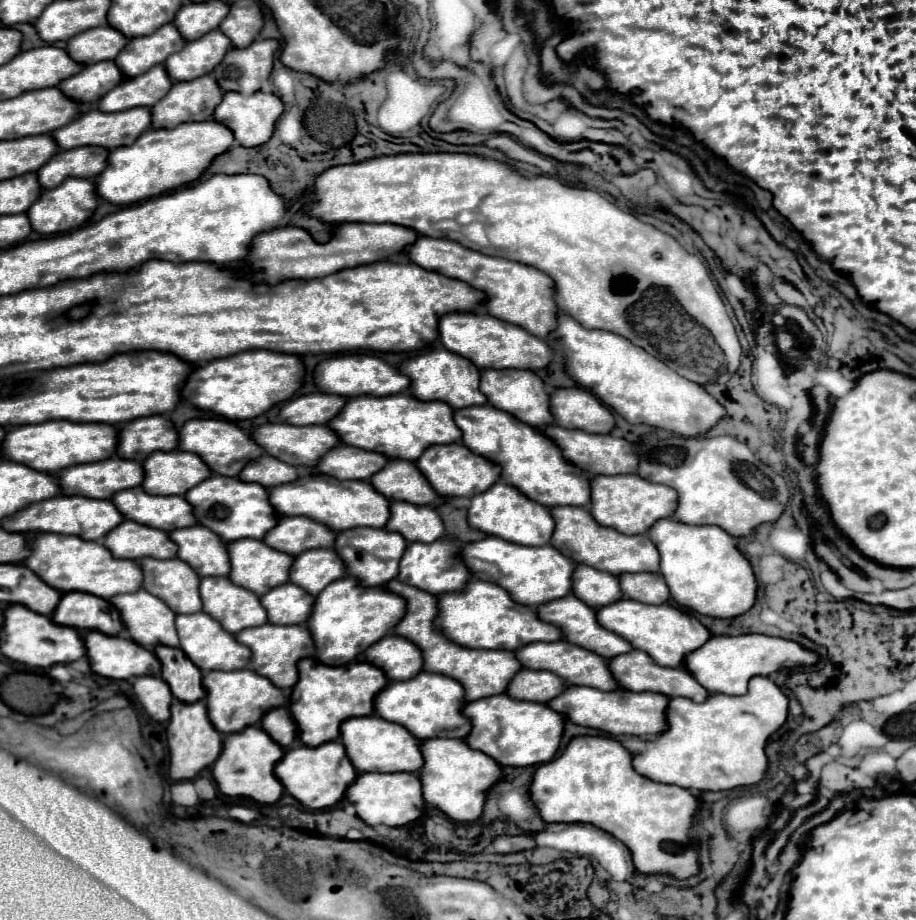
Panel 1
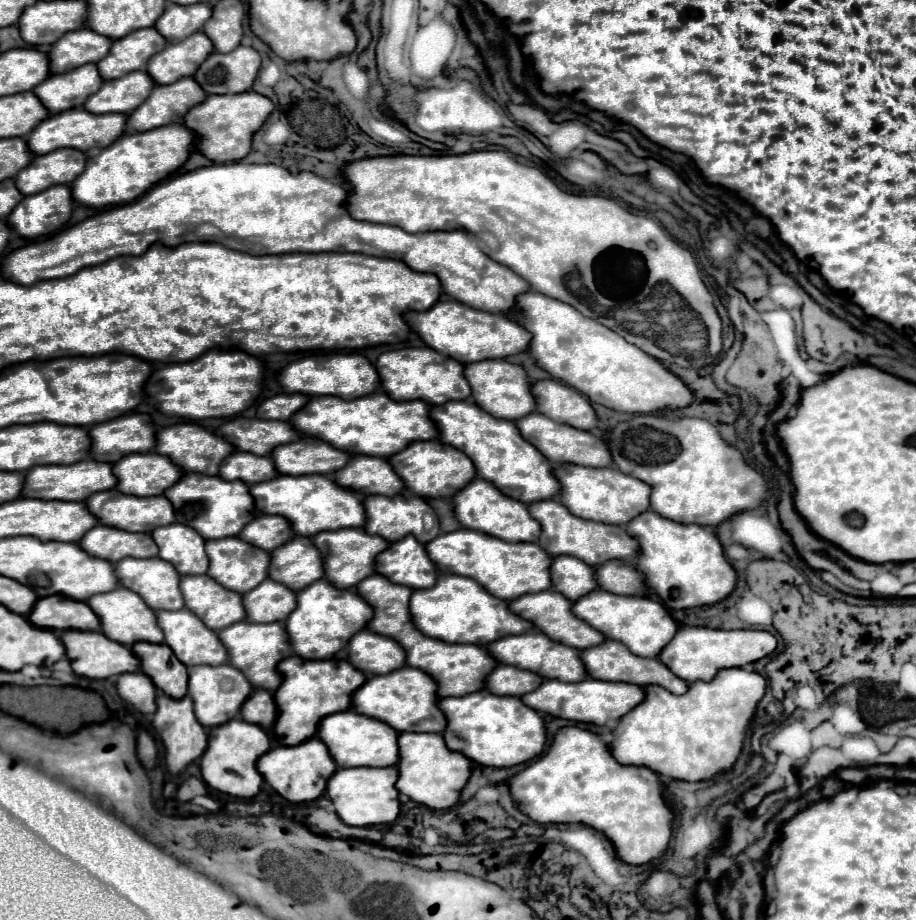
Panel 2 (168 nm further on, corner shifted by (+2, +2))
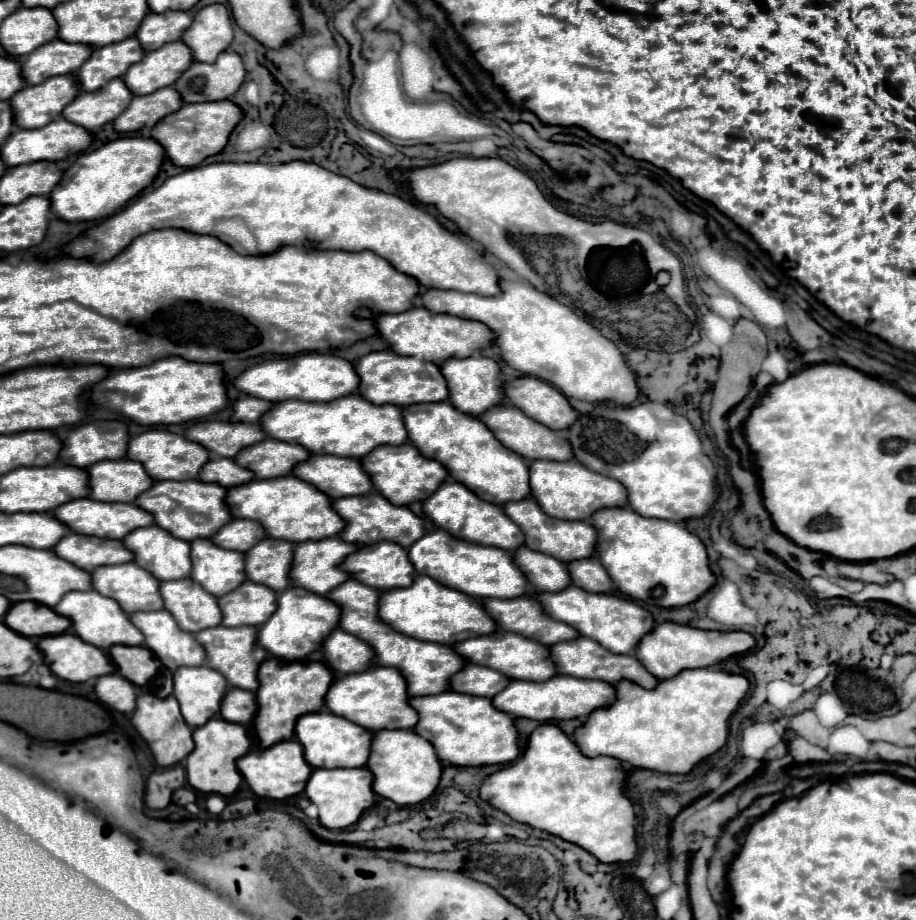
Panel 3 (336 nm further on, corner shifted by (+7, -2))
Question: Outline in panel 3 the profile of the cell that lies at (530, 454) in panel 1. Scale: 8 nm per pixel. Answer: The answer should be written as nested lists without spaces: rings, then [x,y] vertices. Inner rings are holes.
[[[435,402],[405,408],[403,420],[409,440],[419,452],[427,458],[439,460],[455,480],[467,484],[467,488],[471,488],[481,500],[503,506],[531,496],[529,464],[523,456],[505,448],[479,418],[459,412],[451,402]]]

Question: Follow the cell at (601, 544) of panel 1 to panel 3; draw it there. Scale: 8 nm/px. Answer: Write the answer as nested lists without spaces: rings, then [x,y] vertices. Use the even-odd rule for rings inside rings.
[[[527,498],[521,502],[511,502],[503,506],[507,516],[525,532],[525,544],[527,548],[535,550],[535,552],[543,552],[549,556],[555,556],[563,562],[573,562],[573,560],[583,560],[583,558],[591,558],[593,554],[597,554],[597,536],[599,532],[595,532],[595,526],[591,522],[569,522],[569,520],[555,520],[551,516],[547,516],[543,512],[543,508],[539,508],[539,502],[535,498]]]

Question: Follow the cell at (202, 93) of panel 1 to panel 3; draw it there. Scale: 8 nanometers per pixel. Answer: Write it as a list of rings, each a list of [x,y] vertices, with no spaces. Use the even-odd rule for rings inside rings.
[[[161,88],[159,92],[147,96],[133,96],[127,110],[115,118],[113,126],[117,132],[137,132],[137,130],[151,130],[159,120],[177,112],[183,106],[183,100],[175,88]]]

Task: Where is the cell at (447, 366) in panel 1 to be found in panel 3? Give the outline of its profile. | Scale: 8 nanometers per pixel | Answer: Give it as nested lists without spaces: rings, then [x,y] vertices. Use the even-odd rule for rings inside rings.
[[[391,350],[371,352],[363,356],[357,364],[357,374],[361,378],[359,394],[373,404],[395,404],[411,406],[421,402],[445,402],[449,400],[447,380],[433,362],[425,362],[413,356],[399,356]]]

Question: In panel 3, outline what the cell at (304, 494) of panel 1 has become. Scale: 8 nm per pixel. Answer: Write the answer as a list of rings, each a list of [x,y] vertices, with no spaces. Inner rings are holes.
[[[281,476],[271,480],[251,480],[227,490],[227,506],[235,518],[257,520],[265,526],[271,538],[281,538],[293,544],[339,536],[345,520],[335,512],[327,494],[297,476]]]

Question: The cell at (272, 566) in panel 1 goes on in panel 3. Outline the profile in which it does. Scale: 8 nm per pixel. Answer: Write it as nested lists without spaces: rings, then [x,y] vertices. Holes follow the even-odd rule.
[[[211,540],[191,542],[191,562],[191,578],[217,598],[237,590],[247,580],[245,554],[225,550]]]

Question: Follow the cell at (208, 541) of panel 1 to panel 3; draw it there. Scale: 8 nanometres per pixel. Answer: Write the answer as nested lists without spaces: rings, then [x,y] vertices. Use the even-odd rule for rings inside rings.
[[[159,526],[137,528],[123,538],[123,544],[135,552],[135,562],[149,570],[157,580],[179,580],[191,576],[193,564],[189,542],[171,536]]]

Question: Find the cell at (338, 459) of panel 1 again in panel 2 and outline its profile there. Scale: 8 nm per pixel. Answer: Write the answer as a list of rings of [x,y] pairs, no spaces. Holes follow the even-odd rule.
[[[300,438],[290,444],[280,444],[272,450],[270,458],[280,474],[332,474],[346,466],[348,454],[324,444],[322,440]]]

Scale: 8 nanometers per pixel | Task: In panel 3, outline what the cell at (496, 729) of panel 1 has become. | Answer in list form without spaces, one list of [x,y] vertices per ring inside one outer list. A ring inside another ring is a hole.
[[[443,692],[443,696],[421,696],[421,698],[411,698],[409,704],[417,710],[419,722],[413,728],[419,736],[429,740],[433,748],[437,750],[437,756],[443,760],[443,764],[451,766],[493,766],[493,764],[509,764],[519,758],[521,748],[519,748],[519,730],[515,726],[515,720],[507,712],[499,712],[493,704],[491,698],[479,698],[471,694],[461,694],[461,692]]]

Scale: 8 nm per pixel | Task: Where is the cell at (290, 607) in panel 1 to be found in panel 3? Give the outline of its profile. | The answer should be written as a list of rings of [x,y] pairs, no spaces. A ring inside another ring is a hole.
[[[245,580],[237,590],[219,598],[223,626],[263,626],[275,612],[275,592],[263,584]]]

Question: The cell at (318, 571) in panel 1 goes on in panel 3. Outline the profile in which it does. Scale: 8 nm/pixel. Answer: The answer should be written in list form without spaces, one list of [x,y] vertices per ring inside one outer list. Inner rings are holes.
[[[265,538],[263,544],[257,544],[255,548],[251,548],[251,552],[245,552],[245,572],[251,582],[265,584],[275,592],[281,592],[291,584],[291,560],[291,542]]]

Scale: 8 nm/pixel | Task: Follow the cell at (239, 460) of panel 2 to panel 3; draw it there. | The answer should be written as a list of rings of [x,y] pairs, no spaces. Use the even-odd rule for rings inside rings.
[[[213,458],[201,468],[199,478],[203,482],[213,482],[213,484],[231,488],[231,486],[251,482],[255,478],[255,474],[249,468],[239,466],[233,458]]]

